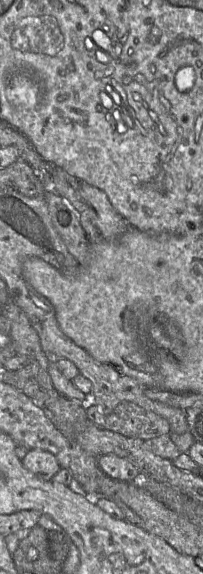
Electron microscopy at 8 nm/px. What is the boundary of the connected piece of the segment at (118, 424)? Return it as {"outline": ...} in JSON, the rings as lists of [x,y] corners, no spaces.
{"outline":[[[128,401],[119,403],[106,416],[105,428],[142,440],[171,433],[170,424],[164,417]]]}

